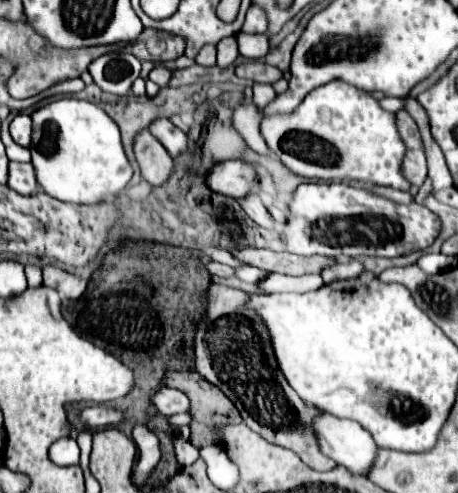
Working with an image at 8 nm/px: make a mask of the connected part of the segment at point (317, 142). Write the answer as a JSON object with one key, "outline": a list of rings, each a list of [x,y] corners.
{"outline":[[[330,81],[310,91],[292,113],[266,115],[260,129],[286,129],[286,147],[280,157],[296,175],[324,181],[356,179],[400,191],[410,189],[402,175],[406,145],[398,133],[396,115],[384,111],[368,91],[346,81]]]}

